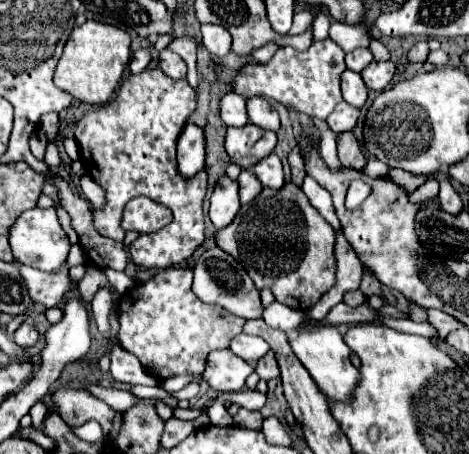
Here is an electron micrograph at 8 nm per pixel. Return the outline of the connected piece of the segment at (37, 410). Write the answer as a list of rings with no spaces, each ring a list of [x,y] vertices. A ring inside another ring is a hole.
[[[40,401],[40,403],[36,403],[33,405],[29,411],[29,414],[32,419],[32,425],[34,427],[41,427],[42,421],[44,421],[44,415],[46,415],[46,405]]]

